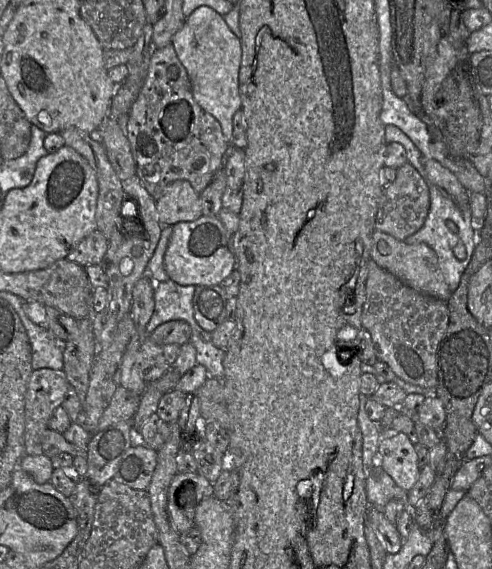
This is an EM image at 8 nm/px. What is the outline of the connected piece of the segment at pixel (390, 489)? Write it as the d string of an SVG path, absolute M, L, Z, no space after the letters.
M382 468L368 471L366 494L371 508L383 508L393 499L400 500L413 520L415 519L416 508L407 505L408 491L400 488Z

